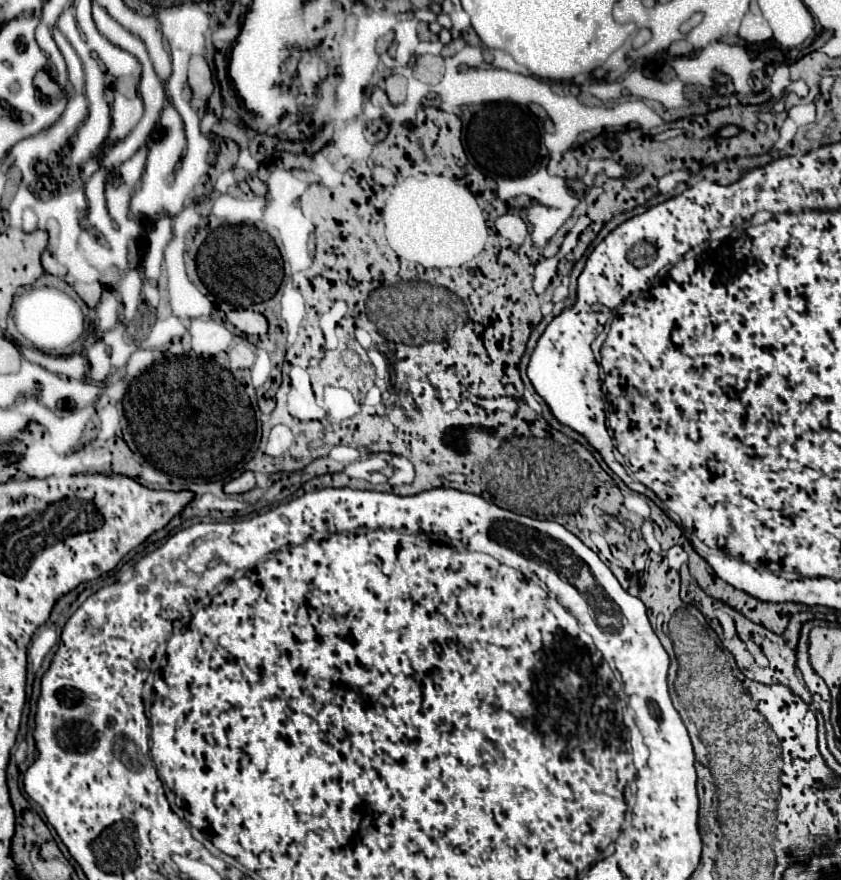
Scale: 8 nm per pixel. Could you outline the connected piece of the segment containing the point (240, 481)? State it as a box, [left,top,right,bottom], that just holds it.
[224,471,256,494]

